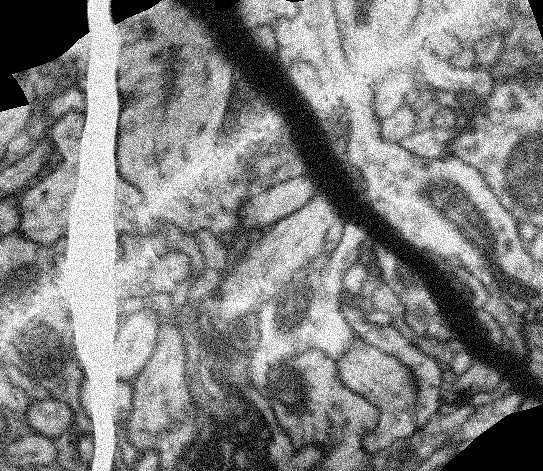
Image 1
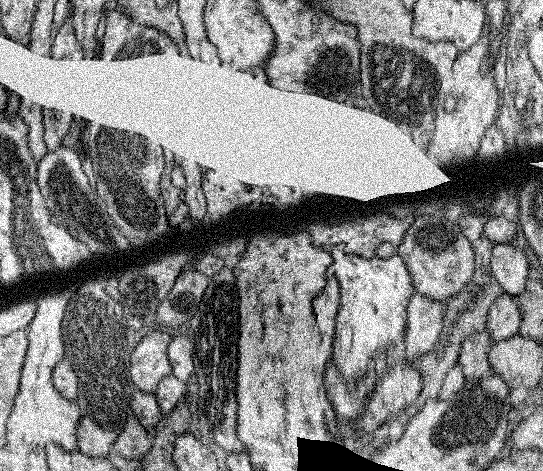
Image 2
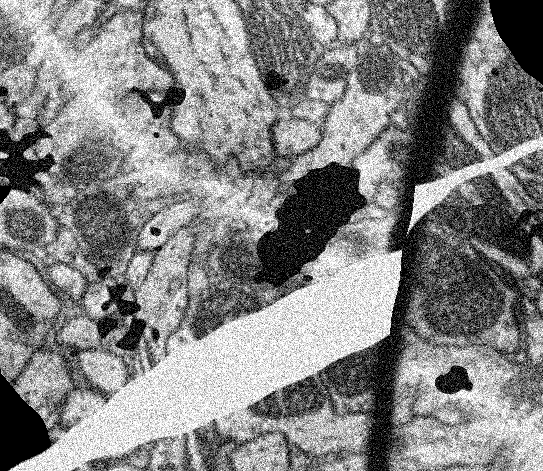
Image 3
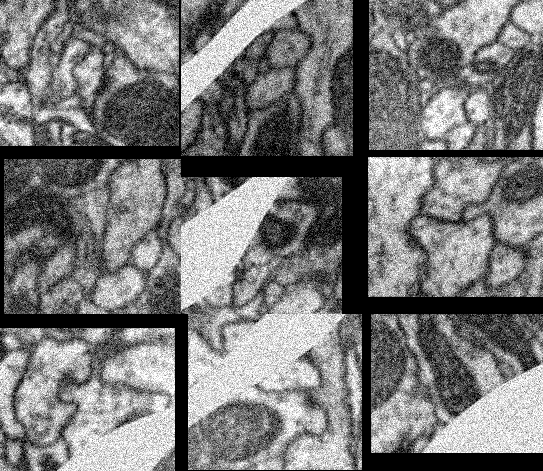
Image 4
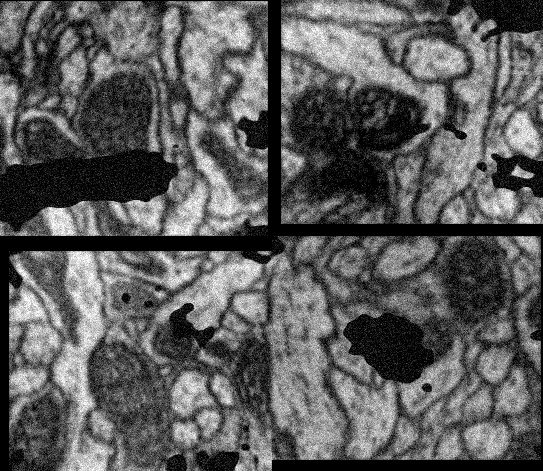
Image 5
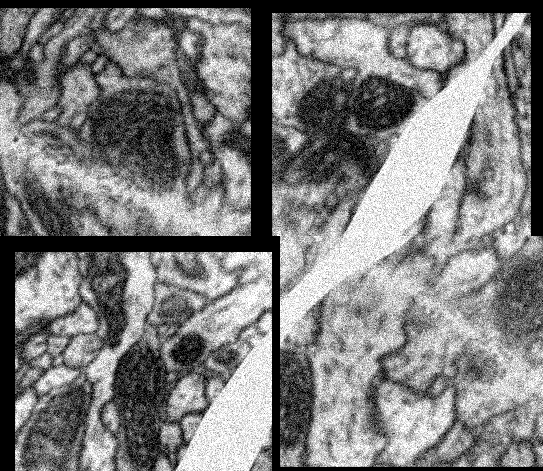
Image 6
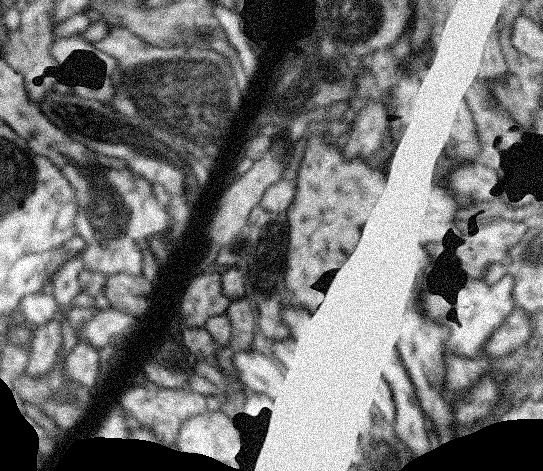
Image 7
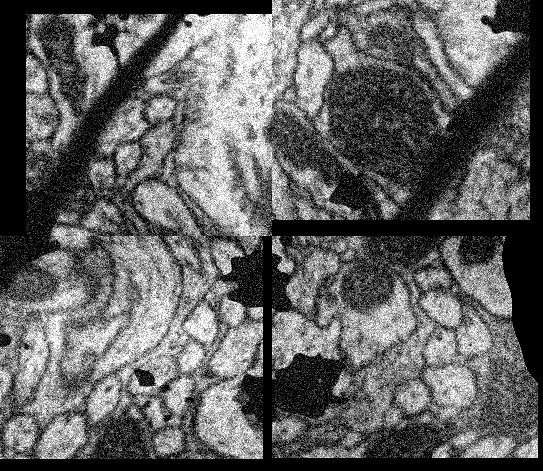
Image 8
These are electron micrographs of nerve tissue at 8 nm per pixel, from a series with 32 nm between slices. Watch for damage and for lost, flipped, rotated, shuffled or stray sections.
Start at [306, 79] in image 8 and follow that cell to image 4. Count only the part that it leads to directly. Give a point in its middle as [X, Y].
[87, 71]

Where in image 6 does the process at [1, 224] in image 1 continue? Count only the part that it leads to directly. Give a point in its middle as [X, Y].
[458, 441]

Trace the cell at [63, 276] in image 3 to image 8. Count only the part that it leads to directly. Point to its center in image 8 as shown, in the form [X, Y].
[179, 390]

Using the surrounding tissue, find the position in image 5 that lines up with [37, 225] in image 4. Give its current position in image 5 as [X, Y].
[347, 192]

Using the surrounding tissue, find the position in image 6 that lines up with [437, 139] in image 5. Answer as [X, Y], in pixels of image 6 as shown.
[471, 160]

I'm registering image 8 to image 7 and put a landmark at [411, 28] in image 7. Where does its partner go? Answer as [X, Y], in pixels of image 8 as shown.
[102, 304]

